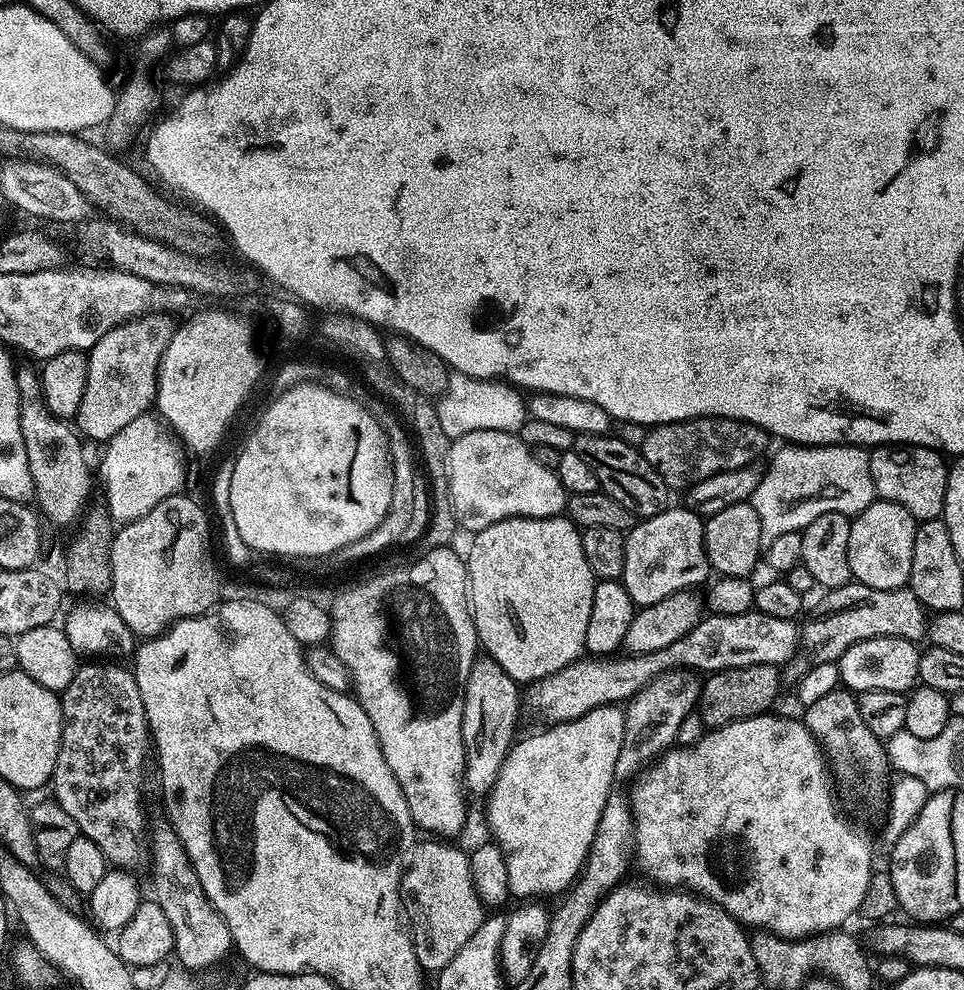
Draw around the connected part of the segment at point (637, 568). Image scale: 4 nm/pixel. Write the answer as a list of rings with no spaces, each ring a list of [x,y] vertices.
[[[669,506],[658,514],[633,523],[624,542],[625,568],[622,583],[630,594],[632,603],[637,606],[662,602],[662,598],[670,594],[695,589],[700,586],[696,584],[703,585],[709,579],[704,520],[688,506]]]

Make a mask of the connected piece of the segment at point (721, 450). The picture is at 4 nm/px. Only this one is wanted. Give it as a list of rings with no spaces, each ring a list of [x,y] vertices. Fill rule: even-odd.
[[[700,416],[697,420],[676,420],[672,424],[649,427],[642,451],[646,462],[658,470],[662,482],[669,490],[688,490],[693,484],[712,475],[738,470],[739,467],[759,461],[768,443],[768,433],[745,420]]]

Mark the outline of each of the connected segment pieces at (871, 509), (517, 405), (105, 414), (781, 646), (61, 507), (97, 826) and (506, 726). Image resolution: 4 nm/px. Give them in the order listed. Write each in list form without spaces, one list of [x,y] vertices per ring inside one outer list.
[[[876,498],[856,514],[850,526],[850,570],[852,580],[874,590],[903,588],[910,578],[910,562],[914,562],[914,534],[917,521],[902,506]]]
[[[451,373],[447,390],[437,401],[437,412],[442,430],[456,439],[471,430],[502,430],[519,433],[528,419],[527,401],[519,389],[502,380],[477,379],[474,376]]]
[[[159,311],[135,316],[124,324],[114,326],[114,330],[102,334],[95,346],[87,349],[86,394],[82,394],[82,406],[78,406],[78,414],[74,418],[75,427],[85,437],[88,435],[92,440],[110,441],[114,434],[118,434],[118,430],[130,426],[134,418],[145,415],[155,405],[160,363],[166,354],[166,346],[170,346],[170,338],[177,329],[177,325],[172,324],[172,318],[171,315],[161,314]]]
[[[755,610],[733,616],[708,614],[698,622],[698,626],[694,626],[694,630],[690,630],[690,634],[662,650],[647,654],[616,654],[611,658],[581,658],[535,681],[536,712],[545,720],[545,725],[565,724],[574,718],[582,718],[582,714],[595,708],[607,708],[631,700],[642,686],[671,668],[711,674],[759,664],[784,666],[797,652],[798,628],[791,620],[770,618],[770,614]]]
[[[17,367],[14,375],[20,406],[20,433],[24,443],[22,460],[30,466],[30,478],[34,478],[35,501],[40,504],[39,511],[45,517],[48,515],[56,524],[68,524],[72,519],[75,521],[85,509],[84,502],[92,490],[94,472],[88,469],[88,460],[84,457],[77,429],[69,421],[59,420],[46,404],[39,371],[35,367]]]
[[[84,662],[79,665],[74,674],[74,678],[70,678],[70,686],[66,686],[63,692],[59,693],[60,709],[62,710],[62,738],[60,739],[60,749],[58,750],[58,758],[54,762],[54,770],[50,781],[51,795],[57,804],[62,806],[62,810],[66,810],[66,814],[70,814],[70,818],[74,818],[77,833],[86,838],[90,838],[90,842],[94,842],[94,846],[98,846],[98,850],[102,850],[102,854],[107,858],[109,865],[115,866],[120,870],[128,870],[133,866],[132,863],[140,856],[140,832],[144,824],[144,812],[140,806],[140,782],[144,772],[144,758],[146,752],[149,753],[150,733],[148,731],[148,719],[146,718],[146,710],[142,706],[142,694],[138,694],[138,682],[135,675],[131,671],[128,672],[123,668],[120,662]]]
[[[478,658],[472,664],[464,687],[464,709],[462,710],[462,742],[464,743],[464,783],[467,791],[491,792],[492,786],[508,750],[514,743],[512,736],[516,718],[520,714],[520,692],[516,681],[498,666],[498,662]]]

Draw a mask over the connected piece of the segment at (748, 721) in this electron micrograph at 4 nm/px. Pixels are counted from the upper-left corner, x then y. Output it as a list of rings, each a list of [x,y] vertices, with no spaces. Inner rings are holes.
[[[772,715],[746,718],[742,722],[730,722],[730,726],[705,731],[698,742],[669,748],[631,781],[630,815],[634,825],[634,844],[637,847],[636,852],[634,848],[634,864],[656,883],[653,885],[663,886],[668,890],[687,890],[703,899],[711,900],[749,929],[771,932],[773,936],[780,936],[784,940],[805,940],[807,936],[819,936],[822,932],[839,929],[847,925],[844,923],[852,915],[855,917],[859,913],[868,887],[872,885],[874,865],[867,842],[840,820],[836,813],[837,805],[830,787],[830,773],[816,737],[808,732],[808,728],[799,719],[787,720],[784,716]]]

